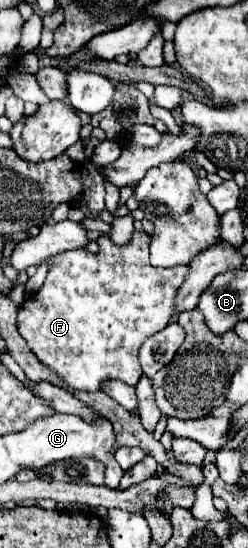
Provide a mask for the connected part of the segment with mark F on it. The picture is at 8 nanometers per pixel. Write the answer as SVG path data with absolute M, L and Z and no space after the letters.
M133 233L127 245L113 245L107 235L99 237L99 253L91 255L87 249L65 251L55 257L49 257L47 279L43 287L25 299L19 307L17 323L19 333L25 337L29 349L37 359L55 371L63 383L73 391L99 391L105 381L119 379L127 385L137 385L143 375L139 365L139 349L155 331L167 327L173 319L173 299L175 289L183 283L185 267L161 269L149 263L149 235Z

